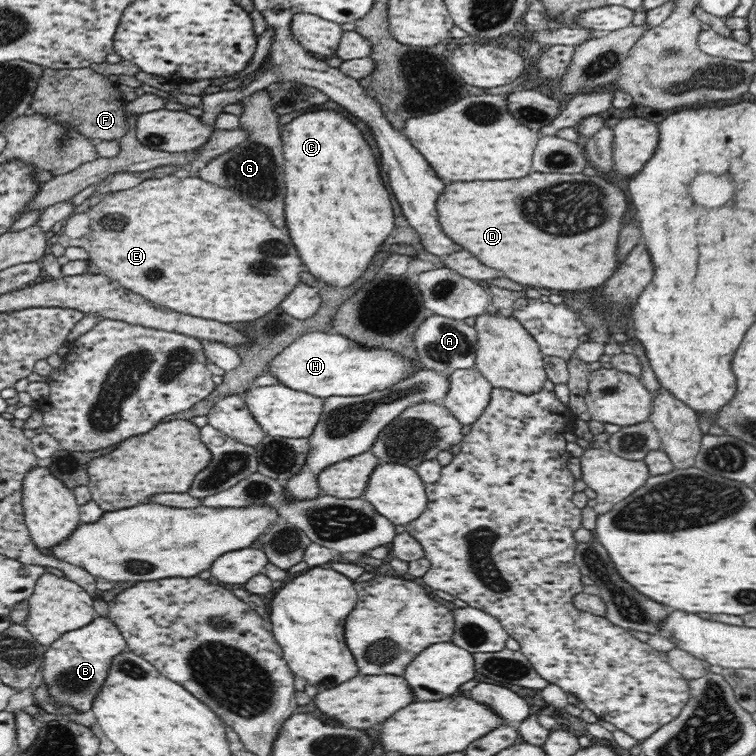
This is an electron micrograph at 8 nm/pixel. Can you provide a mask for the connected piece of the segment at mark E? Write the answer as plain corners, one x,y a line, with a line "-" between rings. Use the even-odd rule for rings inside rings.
172,174
144,180
132,188
111,192
90,214
114,216
116,222
90,220
89,233
83,236
88,239
84,250
89,260
100,268
102,275
154,305
230,325
262,318
299,284
302,261
290,236
276,228
264,212
250,206
234,192
200,178
180,180
-
120,216
126,218
124,226
118,226

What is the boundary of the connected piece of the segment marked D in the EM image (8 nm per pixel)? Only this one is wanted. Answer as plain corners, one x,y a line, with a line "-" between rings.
531,172
523,179
492,182
453,182
445,185
436,201
443,231
464,250
472,252
486,266
500,270
506,278
525,288
546,288
552,292
598,290
618,268
618,232
628,202
622,189
610,180
583,173

